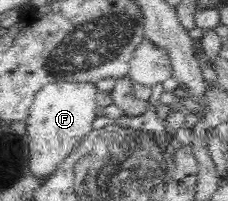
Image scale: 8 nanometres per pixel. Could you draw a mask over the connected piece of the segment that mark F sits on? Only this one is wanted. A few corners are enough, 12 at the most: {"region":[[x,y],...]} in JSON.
{"region":[[96,82],[43,85],[25,122],[45,181],[93,130]]}

